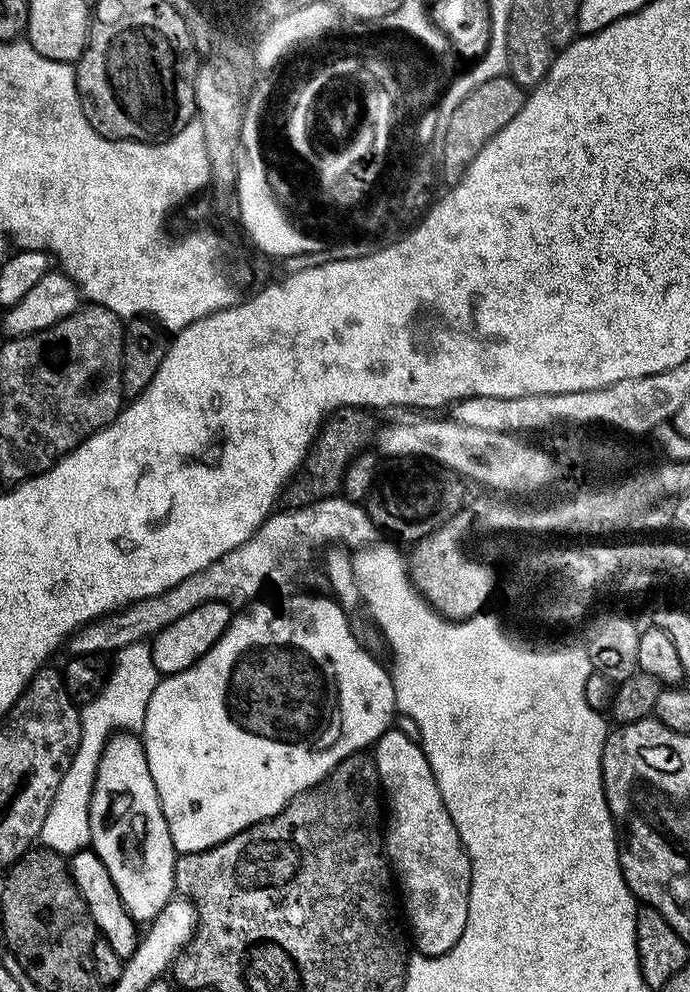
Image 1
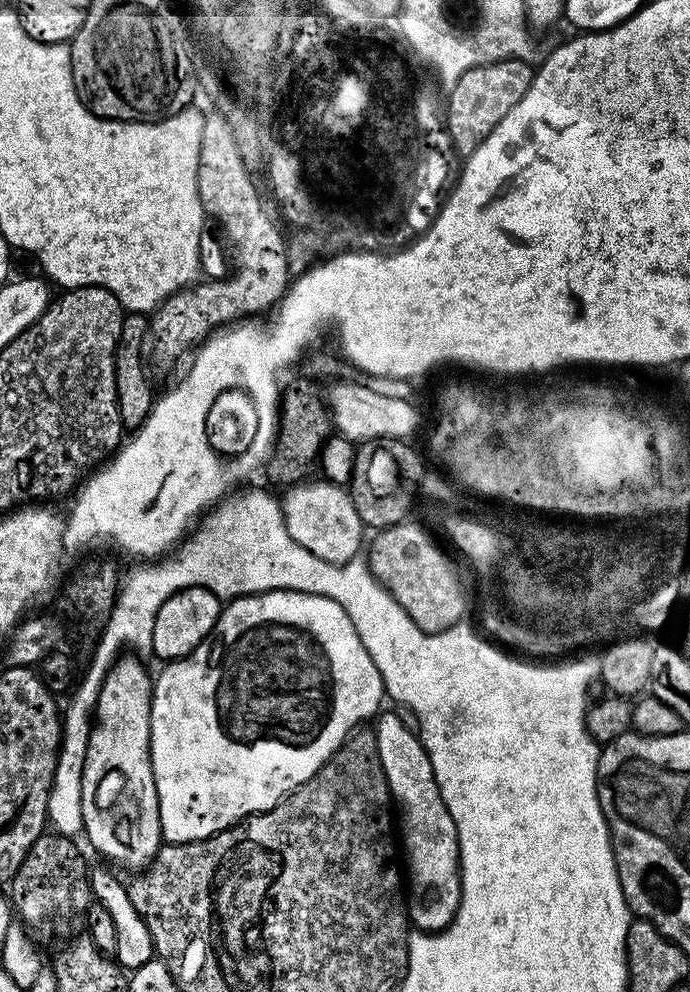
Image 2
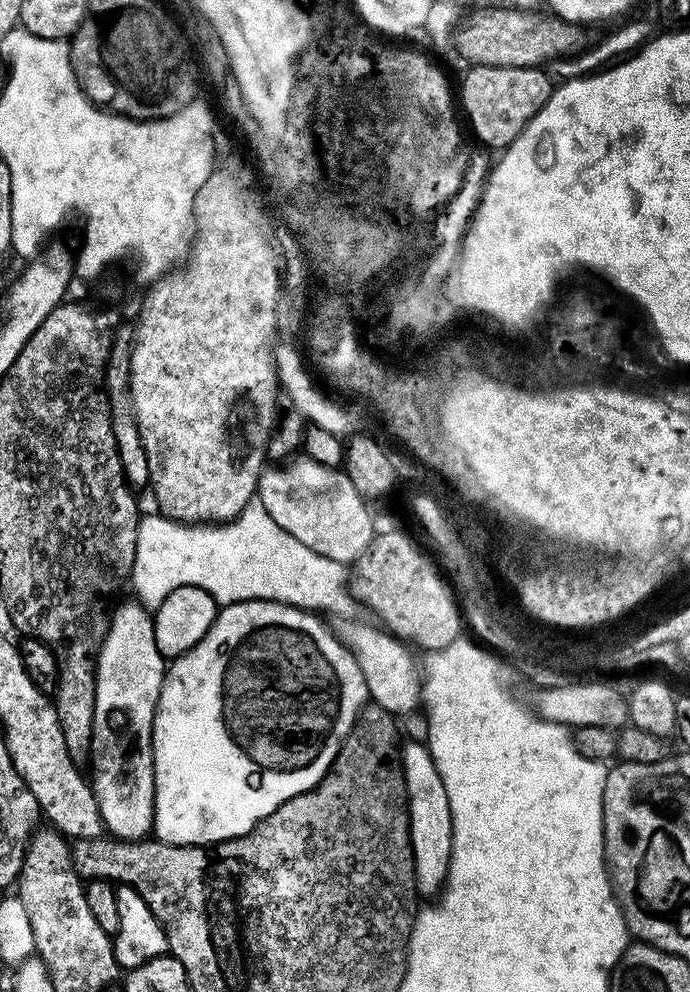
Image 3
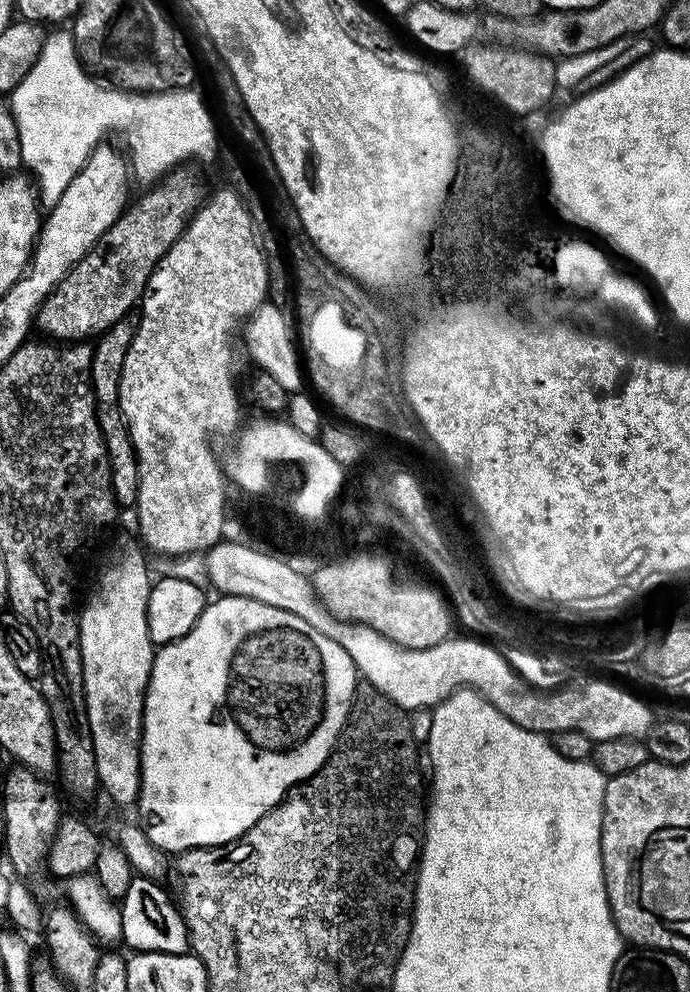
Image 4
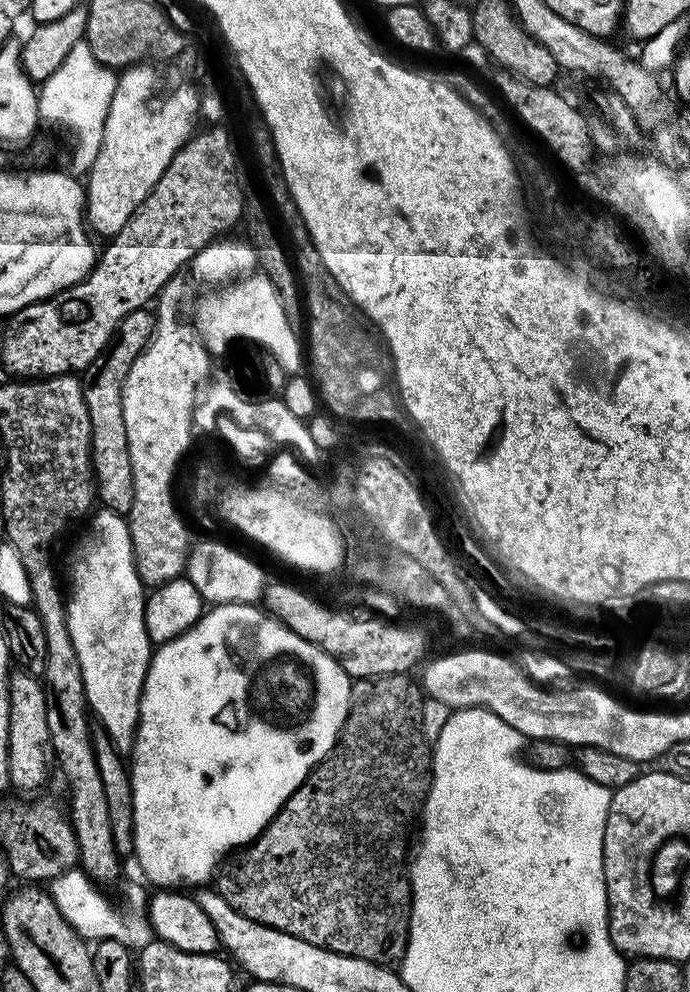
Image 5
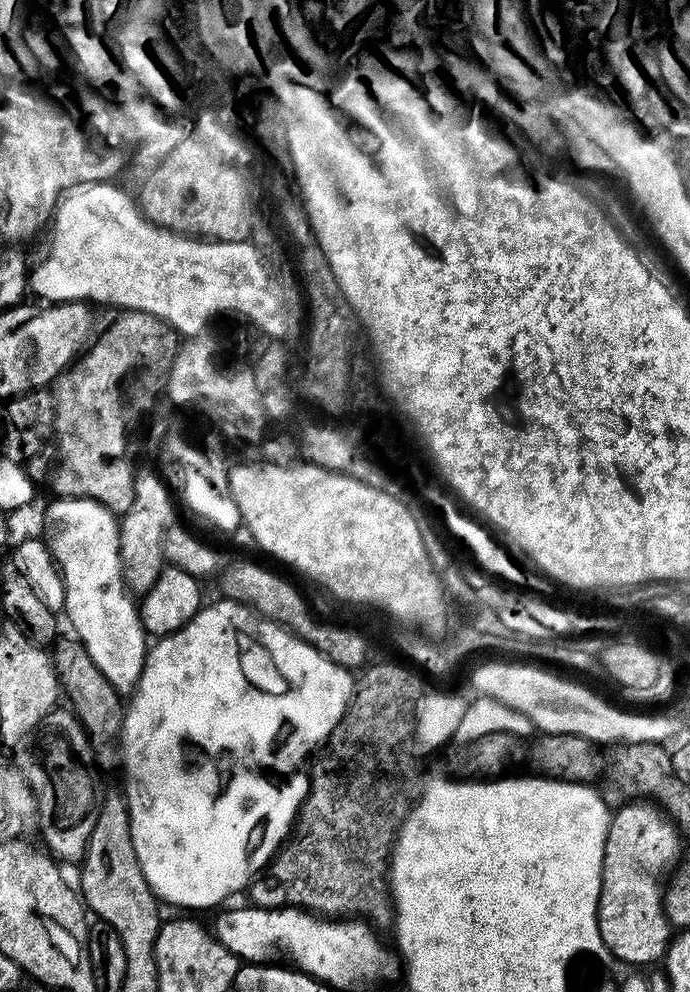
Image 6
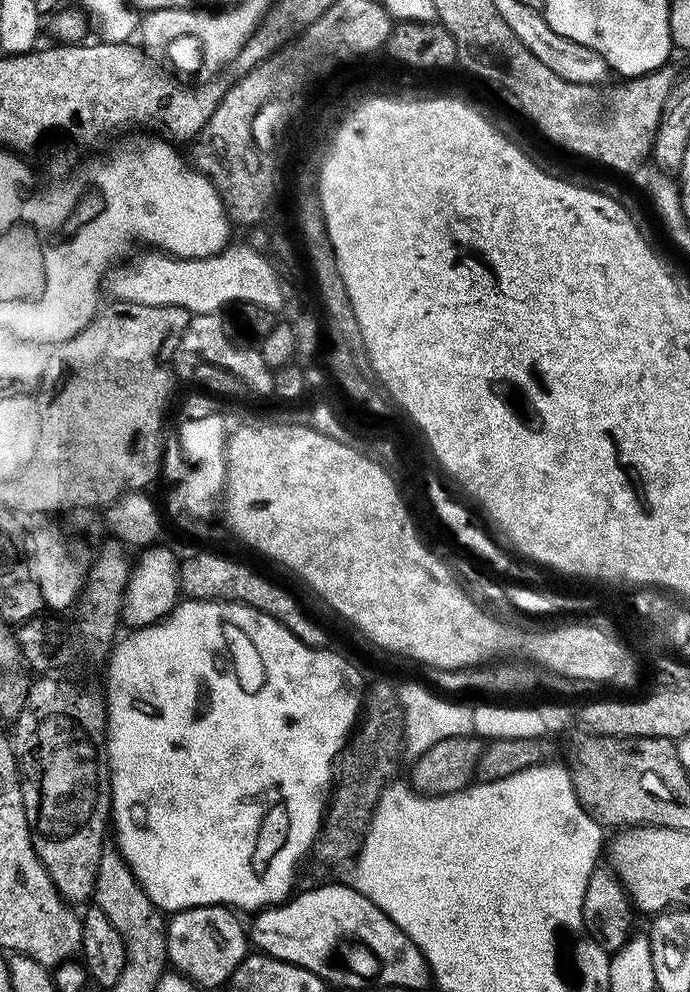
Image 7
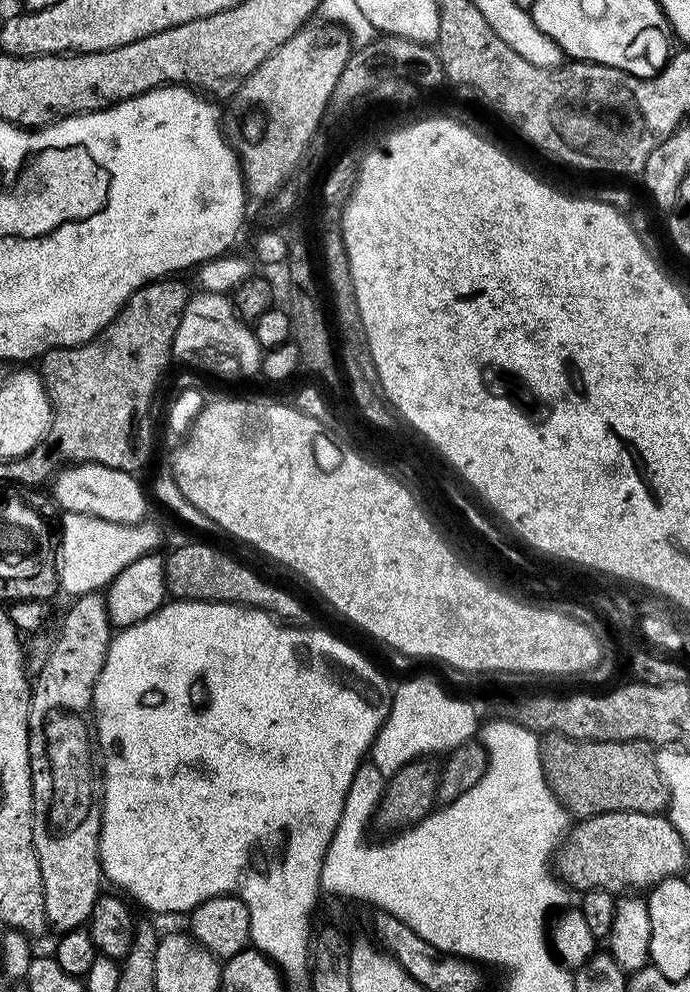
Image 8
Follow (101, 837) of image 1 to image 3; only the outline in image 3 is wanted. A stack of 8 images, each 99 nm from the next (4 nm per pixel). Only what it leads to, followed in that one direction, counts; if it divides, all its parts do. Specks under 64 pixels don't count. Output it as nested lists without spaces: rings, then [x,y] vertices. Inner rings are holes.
[[[139,602],[124,604],[111,613],[108,632],[96,653],[96,697],[94,698],[94,734],[90,757],[90,783],[96,796],[98,810],[105,825],[128,824],[114,832],[118,840],[142,840],[153,831],[154,822],[154,766],[152,765],[152,727],[156,717],[156,703],[164,685],[165,657],[154,642],[152,616]]]

